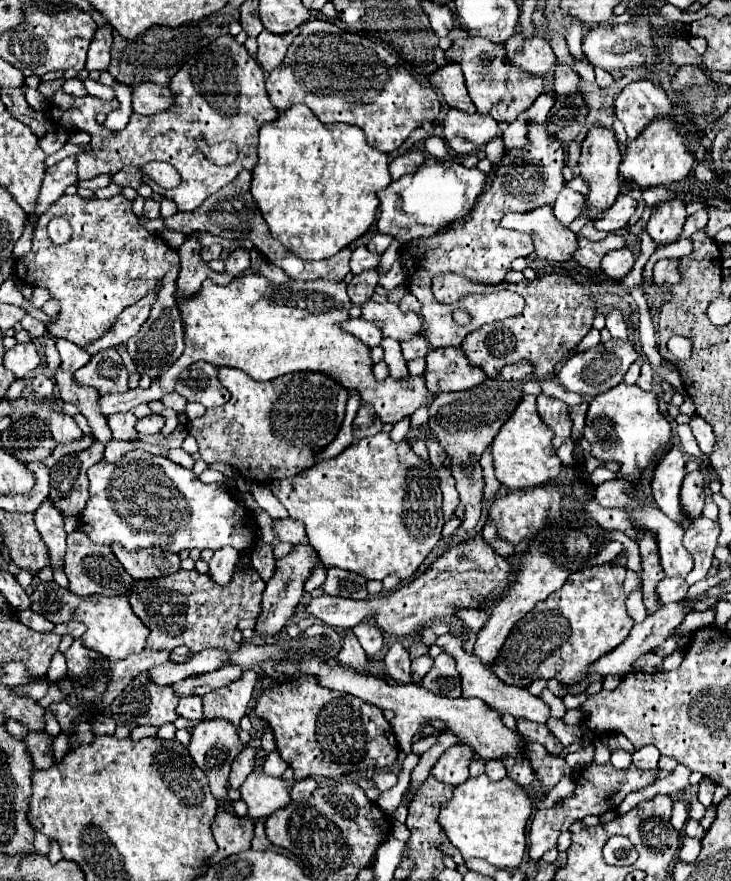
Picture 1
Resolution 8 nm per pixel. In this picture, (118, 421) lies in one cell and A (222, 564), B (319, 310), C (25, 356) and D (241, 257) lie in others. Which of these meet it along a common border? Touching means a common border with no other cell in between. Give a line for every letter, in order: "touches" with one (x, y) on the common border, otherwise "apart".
A: apart
B: touches (119, 411)
C: apart
D: apart

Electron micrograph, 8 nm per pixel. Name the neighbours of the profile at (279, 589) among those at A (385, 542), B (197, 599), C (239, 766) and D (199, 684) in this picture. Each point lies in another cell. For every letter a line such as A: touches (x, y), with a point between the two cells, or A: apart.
A: touches (314, 550)
B: touches (261, 601)
C: apart
D: apart

